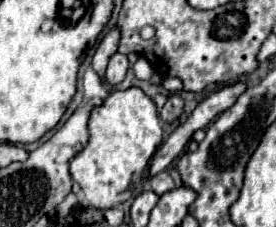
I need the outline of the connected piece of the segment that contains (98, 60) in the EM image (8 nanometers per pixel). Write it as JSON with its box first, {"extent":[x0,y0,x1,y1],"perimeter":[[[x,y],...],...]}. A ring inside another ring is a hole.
{"extent":[93,26,121,76],"perimeter":[[[115,26],[115,28],[111,28],[111,30],[105,34],[105,38],[101,40],[101,44],[97,46],[97,52],[95,52],[95,56],[93,56],[93,68],[99,72],[99,76],[103,76],[109,58],[117,52],[117,48],[119,48],[119,38],[121,38],[121,32],[119,32],[119,26]]]}

